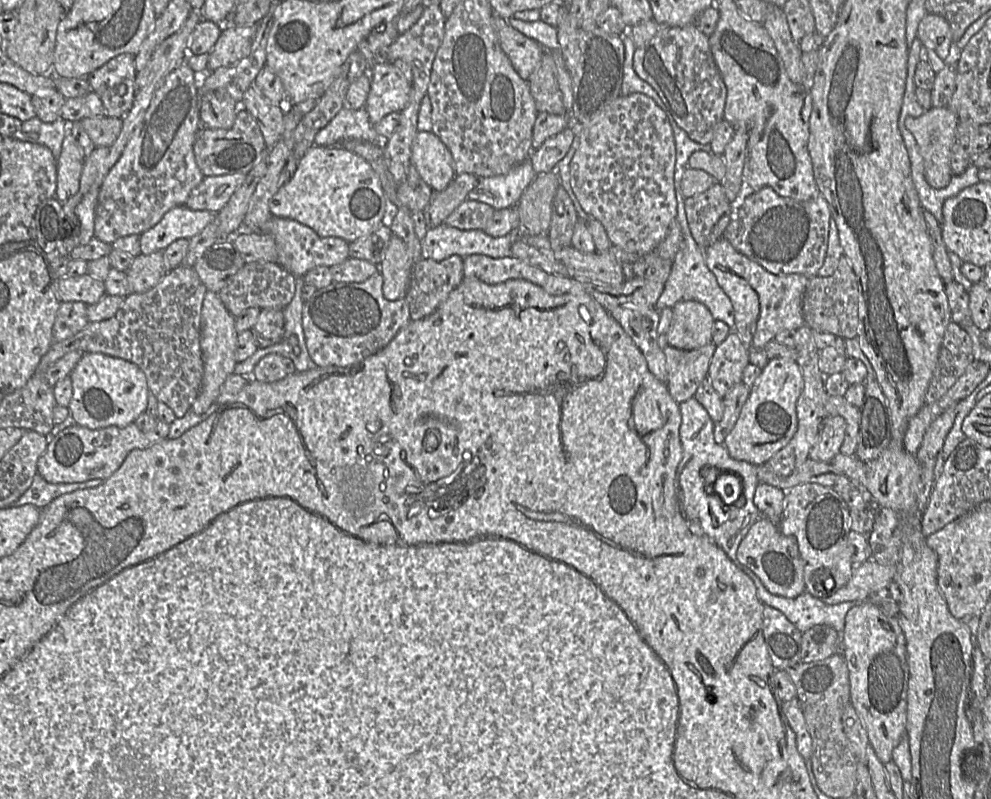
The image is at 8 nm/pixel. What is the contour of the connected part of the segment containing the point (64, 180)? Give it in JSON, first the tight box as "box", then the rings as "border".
{"box":[55,135,85,204],"border":[[[67,135],[57,159],[57,188],[55,199],[62,204],[77,194],[80,188],[80,176],[85,162],[85,153],[80,144],[71,135]]]}

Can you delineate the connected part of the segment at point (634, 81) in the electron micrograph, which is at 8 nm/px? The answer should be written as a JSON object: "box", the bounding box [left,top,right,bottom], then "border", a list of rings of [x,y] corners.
{"box":[620,27,670,115],"border":[[[626,27],[622,32],[622,39],[624,45],[624,66],[623,66],[623,80],[620,95],[627,96],[633,93],[644,94],[653,99],[656,104],[661,107],[667,115],[670,114],[668,104],[665,104],[656,91],[650,84],[642,80],[635,72],[633,68],[633,56],[635,49],[637,48],[630,37],[631,27]]]}

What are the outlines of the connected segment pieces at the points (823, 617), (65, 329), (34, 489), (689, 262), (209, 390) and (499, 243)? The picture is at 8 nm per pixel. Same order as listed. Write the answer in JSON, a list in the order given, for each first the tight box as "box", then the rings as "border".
[{"box":[743,569,861,634],"border":[[[743,569],[753,580],[758,598],[764,605],[768,605],[773,607],[779,611],[781,611],[786,618],[796,626],[796,628],[801,632],[804,633],[810,628],[817,626],[817,625],[826,625],[833,627],[837,630],[840,634],[844,629],[845,626],[845,617],[847,612],[857,603],[861,602],[842,602],[839,604],[826,604],[820,598],[811,595],[808,592],[805,592],[795,598],[788,598],[780,595],[776,595],[770,593],[764,585],[761,583],[758,577],[756,577],[751,571],[748,569]]]},{"box":[53,302,87,342],"border":[[[82,302],[61,303],[53,325],[54,342],[67,340],[87,327],[87,307]]]},{"box":[13,473,106,509],"border":[[[37,473],[31,486],[13,504],[13,507],[32,504],[41,509],[61,495],[74,492],[76,490],[95,488],[105,480],[106,479],[92,479],[78,483],[53,484],[47,482],[40,474]]]},{"box":[655,190,734,330],"border":[[[681,190],[676,192],[677,215],[682,241],[681,246],[673,262],[671,273],[664,283],[664,289],[655,303],[657,310],[672,308],[679,301],[697,301],[704,304],[711,312],[715,321],[725,322],[731,330],[734,328],[734,310],[730,298],[717,282],[715,275],[710,271],[705,263],[705,248],[700,248],[693,239],[685,212],[685,196]]]},{"box":[190,291,238,415],"border":[[[207,291],[202,307],[200,338],[204,374],[200,393],[190,410],[193,413],[197,415],[203,414],[216,403],[222,386],[228,377],[234,374],[234,369],[238,364],[236,361],[238,335],[236,318],[227,310],[219,294]]]},{"box":[421,223,522,261],"border":[[[445,223],[428,229],[421,240],[421,259],[441,261],[453,255],[467,257],[486,255],[491,258],[512,256],[513,243],[522,238],[520,231],[502,237],[493,237],[484,230],[460,230]]]}]

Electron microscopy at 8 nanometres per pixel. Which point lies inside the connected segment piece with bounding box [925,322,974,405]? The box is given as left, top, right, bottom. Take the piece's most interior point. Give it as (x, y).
(956, 353)

